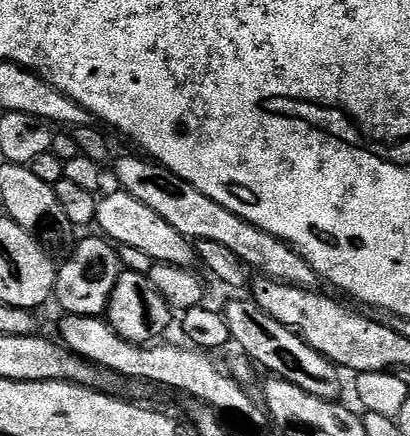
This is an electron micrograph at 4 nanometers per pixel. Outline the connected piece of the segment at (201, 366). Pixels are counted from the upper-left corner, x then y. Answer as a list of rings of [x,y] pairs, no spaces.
[[[68,314],[60,317],[59,334],[62,345],[73,351],[85,361],[100,370],[112,370],[124,380],[131,378],[135,382],[152,382],[155,386],[168,386],[171,390],[180,390],[183,394],[195,398],[196,403],[210,406],[216,412],[240,414],[243,418],[255,418],[261,414],[261,406],[247,395],[248,387],[231,377],[226,369],[219,370],[210,353],[190,345],[159,346],[163,344],[140,344],[130,342],[121,336],[107,323],[106,317],[77,316]]]

